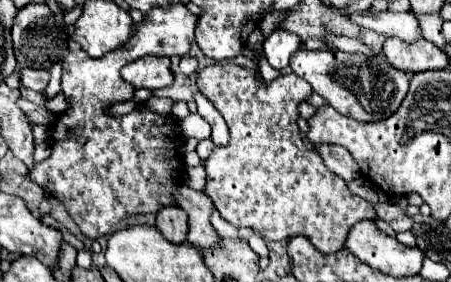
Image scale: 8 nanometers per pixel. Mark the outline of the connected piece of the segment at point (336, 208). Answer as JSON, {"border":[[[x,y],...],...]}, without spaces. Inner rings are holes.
{"border":[[[211,64],[197,74],[199,92],[219,110],[225,118],[231,134],[227,148],[215,148],[205,160],[207,184],[205,194],[215,202],[222,218],[237,228],[251,228],[265,240],[289,240],[293,236],[305,236],[321,252],[337,252],[343,246],[347,228],[359,220],[375,218],[375,212],[367,200],[351,194],[345,180],[331,172],[321,156],[309,150],[297,128],[297,104],[311,94],[311,86],[295,76],[277,76],[273,82],[261,86],[255,80],[255,70],[235,66],[235,64]]]}

